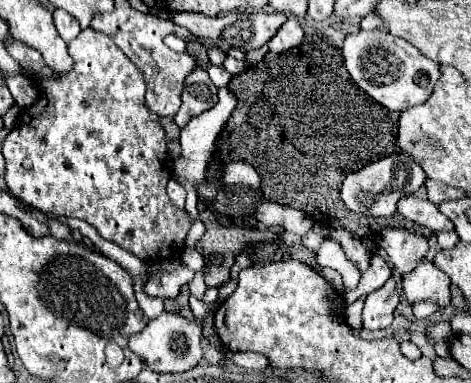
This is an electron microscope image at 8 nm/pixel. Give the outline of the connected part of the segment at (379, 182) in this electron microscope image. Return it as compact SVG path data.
M401 150L399 154L379 158L373 164L367 164L365 168L359 168L359 170L347 174L341 184L341 200L351 212L365 214L365 216L389 218L397 212L399 198L417 192L425 184L425 180L427 180L427 176L419 168L419 164L415 164L415 160L407 154L403 154L403 150Z

